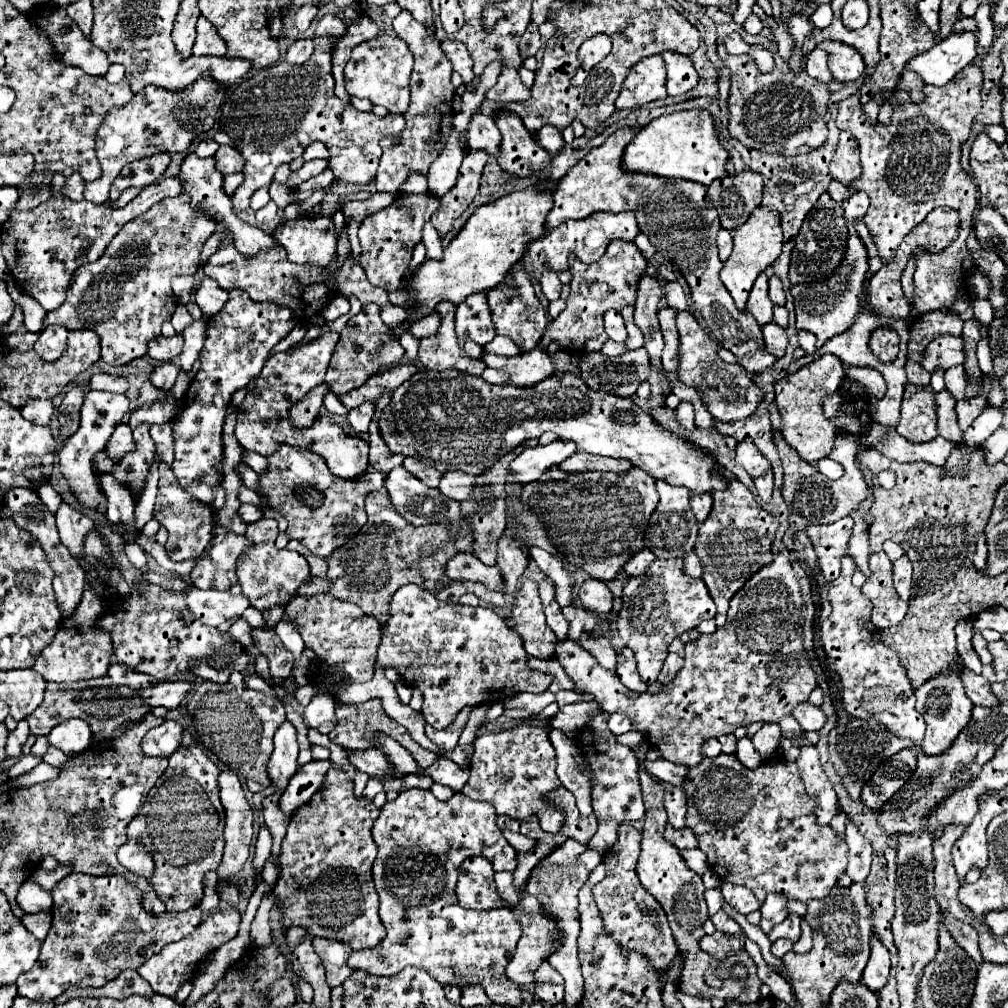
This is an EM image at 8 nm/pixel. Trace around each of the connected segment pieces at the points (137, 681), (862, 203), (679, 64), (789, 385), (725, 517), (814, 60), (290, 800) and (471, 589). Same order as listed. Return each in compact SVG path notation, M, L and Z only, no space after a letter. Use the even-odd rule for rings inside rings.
M112 663L108 667L108 677L114 685L128 685L128 687L140 687L140 685L152 685L156 681L156 677L148 677L144 673L138 673L122 663Z
M856 191L848 199L842 201L842 207L844 207L846 219L850 219L850 221L862 219L866 215L866 209L868 209L868 195L864 191Z
M666 51L662 53L668 69L668 95L684 95L698 83L698 71L694 69L688 55Z
M820 355L810 365L798 369L796 373L788 373L784 379L774 383L776 403L780 411L776 403L770 403L768 411L770 411L772 429L782 431L784 439L798 451L798 455L810 463L822 457L828 457L832 451L832 443L840 433L864 435L870 425L868 409L862 409L862 415L854 417L856 411L860 411L858 405L868 405L866 399L846 399L846 403L842 403L842 417L832 417L832 419L824 417L824 411L822 411L824 397L834 394L839 389L842 376L844 371L840 359L836 359L834 355ZM782 421L784 421L784 429L782 429Z
M734 477L726 479L726 485L728 487L724 491L712 491L712 511L700 525L694 545L694 553L700 557L704 571L702 579L718 609L714 617L714 623L718 627L726 623L728 601L732 599L736 589L740 589L740 585L744 585L744 581L748 581L748 577L752 577L752 573L760 569L760 565L772 561L772 553L768 551L776 533L776 519L756 503L744 483Z
M815 48L811 53L808 53L806 59L805 70L810 77L824 83L829 83L833 79L827 65L828 53L826 53L826 51Z
M310 761L304 767L300 767L280 797L280 811L284 815L292 815L296 809L300 809L300 805L310 801L310 797L320 789L324 773L328 769L330 761Z
M386 487L366 497L366 513L366 525L354 537L350 537L346 545L336 549L336 553L332 553L326 559L326 579L310 577L296 589L294 597L314 597L320 593L332 593L332 597L354 603L372 617L380 615L376 617L380 621L384 621L384 613L388 611L388 601L392 599L392 593L396 593L396 589L400 589L406 583L428 587L428 591L444 603L458 603L458 599L464 593L474 593L488 605L504 607L506 599L502 599L502 593L488 591L486 587L472 581L452 581L444 577L444 565L448 557L456 555L446 525L410 525L404 517L400 517L400 513L396 513Z

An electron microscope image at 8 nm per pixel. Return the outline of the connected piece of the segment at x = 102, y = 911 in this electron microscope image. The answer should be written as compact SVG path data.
M72 873L58 881L50 891L52 903L52 927L44 945L40 949L40 957L36 965L22 973L16 981L18 995L28 997L32 1001L52 1001L62 995L68 987L102 987L106 981L118 977L124 969L138 969L148 957L160 953L160 949L168 943L180 941L182 937L190 935L202 923L200 907L188 909L184 913L162 913L158 917L146 913L142 909L142 893L134 885L128 885L124 877L116 875L86 875L86 873Z

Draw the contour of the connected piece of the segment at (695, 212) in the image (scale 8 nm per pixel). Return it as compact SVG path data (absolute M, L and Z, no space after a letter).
M632 129L616 131L604 141L604 145L594 147L556 183L556 191L552 193L554 207L546 215L546 231L552 231L568 219L584 219L596 211L636 211L640 231L648 235L658 253L666 257L666 261L670 261L690 285L690 299L694 309L704 317L708 335L728 349L750 375L764 371L776 361L776 357L764 349L764 339L756 319L748 311L740 313L736 309L730 293L718 277L722 269L716 249L716 233L720 223L716 207L706 195L706 187L684 179L620 173L620 157L624 153L624 145L628 145L632 137Z

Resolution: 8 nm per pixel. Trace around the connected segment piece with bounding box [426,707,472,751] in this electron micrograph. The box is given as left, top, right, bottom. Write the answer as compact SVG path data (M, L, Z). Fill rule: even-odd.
M464 707L464 709L458 713L458 717L454 719L454 723L448 725L446 729L442 729L442 731L432 729L430 725L426 725L426 735L428 735L428 739L430 739L432 743L436 743L440 749L452 751L452 749L456 747L456 743L458 743L458 737L460 737L460 733L462 733L464 725L468 723L470 711L472 711L472 707Z

